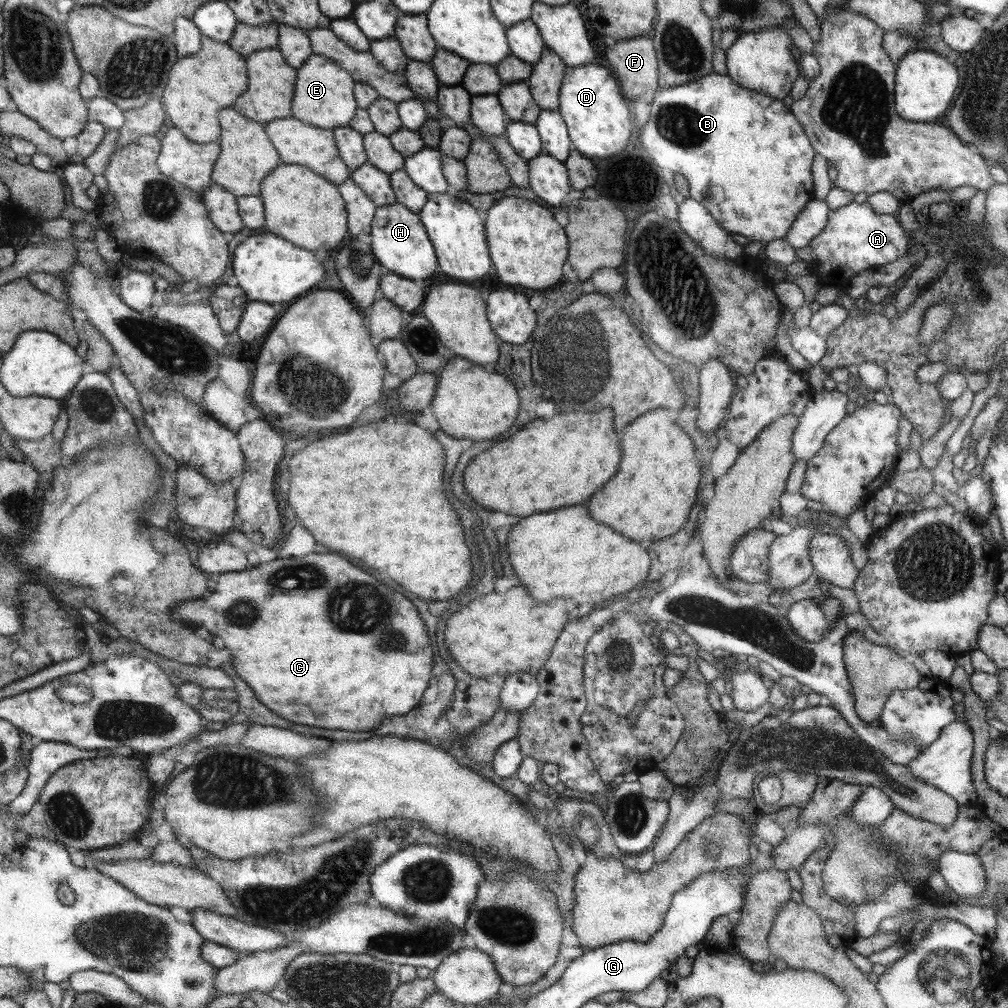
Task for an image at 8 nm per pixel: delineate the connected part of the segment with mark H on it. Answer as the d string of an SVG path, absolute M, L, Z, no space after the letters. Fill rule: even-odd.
M397 202L377 207L369 234L373 254L376 254L377 262L384 266L387 272L401 274L401 277L409 280L423 280L431 276L431 272L435 272L438 262L434 246L417 212L410 211Z

